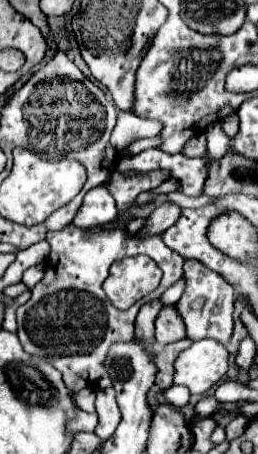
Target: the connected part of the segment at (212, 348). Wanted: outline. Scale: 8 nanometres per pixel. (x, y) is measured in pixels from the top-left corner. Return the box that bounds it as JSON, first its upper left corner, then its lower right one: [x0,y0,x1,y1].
[175,339,229,395]

